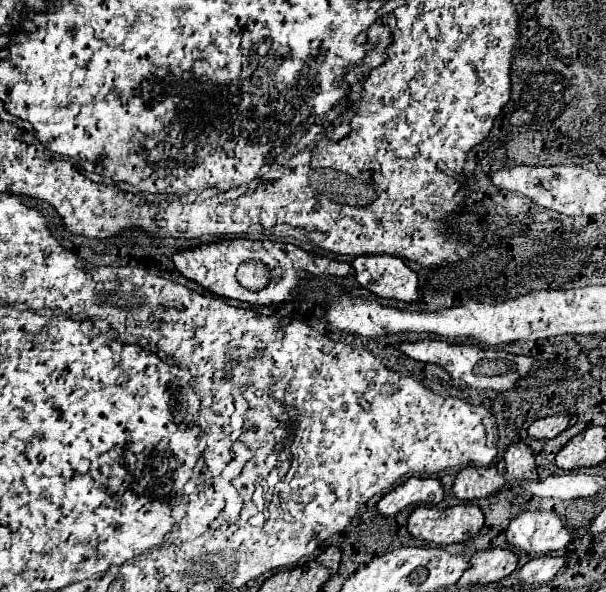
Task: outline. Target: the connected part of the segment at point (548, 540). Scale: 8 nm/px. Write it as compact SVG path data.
M524 511L514 517L506 529L508 543L528 553L554 553L568 545L570 535L562 519L552 511Z

